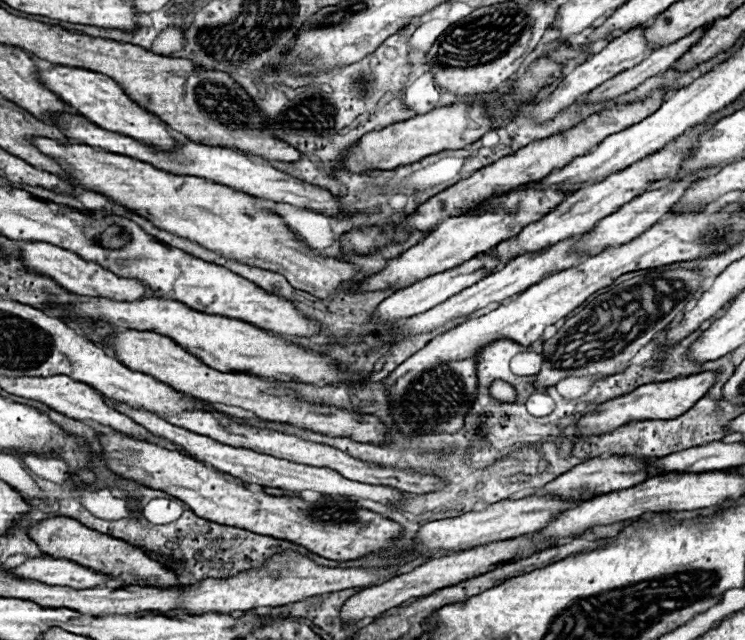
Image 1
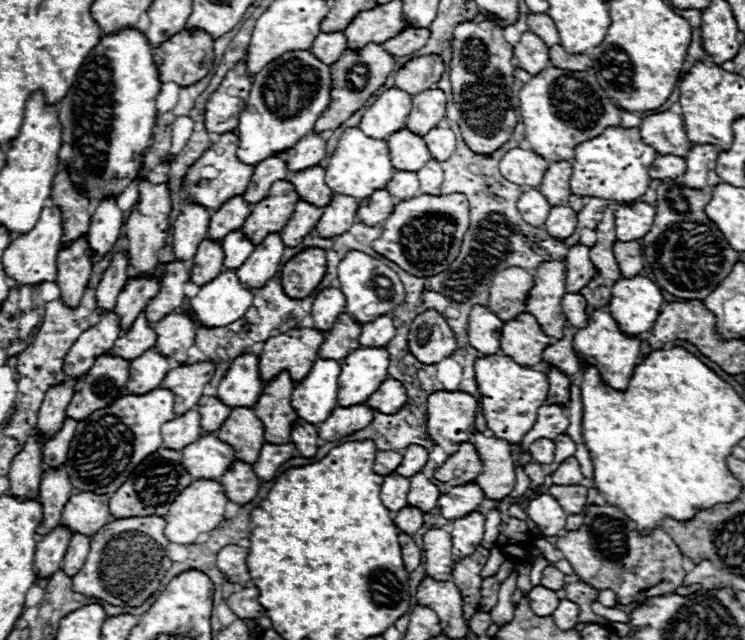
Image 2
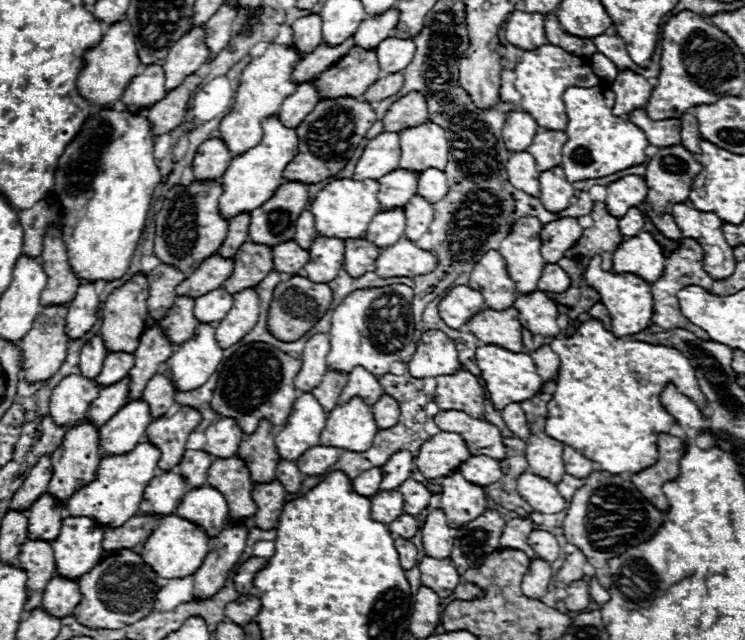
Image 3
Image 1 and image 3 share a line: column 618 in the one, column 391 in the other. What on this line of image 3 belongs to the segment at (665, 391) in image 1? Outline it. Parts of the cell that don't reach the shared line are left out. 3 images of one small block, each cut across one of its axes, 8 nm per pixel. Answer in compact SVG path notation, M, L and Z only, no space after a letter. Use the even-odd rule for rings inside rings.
M384 394L372 406L372 412L374 412L374 420L376 420L378 428L392 428L398 422L398 418L400 418L398 402L392 396L388 396L388 394Z

